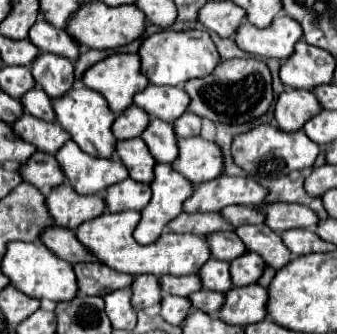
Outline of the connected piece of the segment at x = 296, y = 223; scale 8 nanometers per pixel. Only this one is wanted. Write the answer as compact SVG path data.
M272 203L264 205L266 209L266 225L274 229L276 233L288 231L288 229L312 229L318 225L318 215L296 203Z

